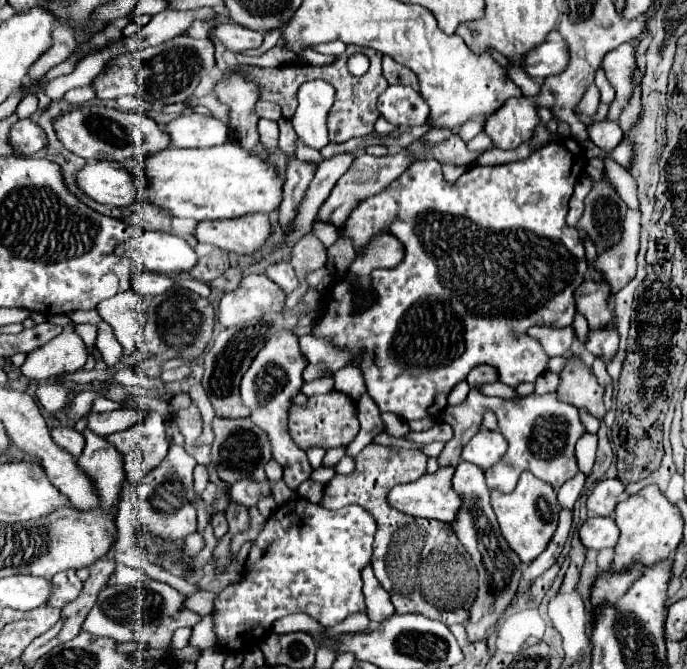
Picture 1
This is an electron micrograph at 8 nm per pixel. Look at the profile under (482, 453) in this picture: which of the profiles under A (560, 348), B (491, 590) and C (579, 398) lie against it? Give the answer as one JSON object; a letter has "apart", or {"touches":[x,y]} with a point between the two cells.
{"A":"apart","B":{"touches":[473,464]},"C":"apart"}

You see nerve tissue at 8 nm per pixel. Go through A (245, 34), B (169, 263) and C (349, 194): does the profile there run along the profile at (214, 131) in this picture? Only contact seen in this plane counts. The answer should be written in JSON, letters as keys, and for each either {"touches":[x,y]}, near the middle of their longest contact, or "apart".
{"A":"apart","B":"apart","C":"apart"}

